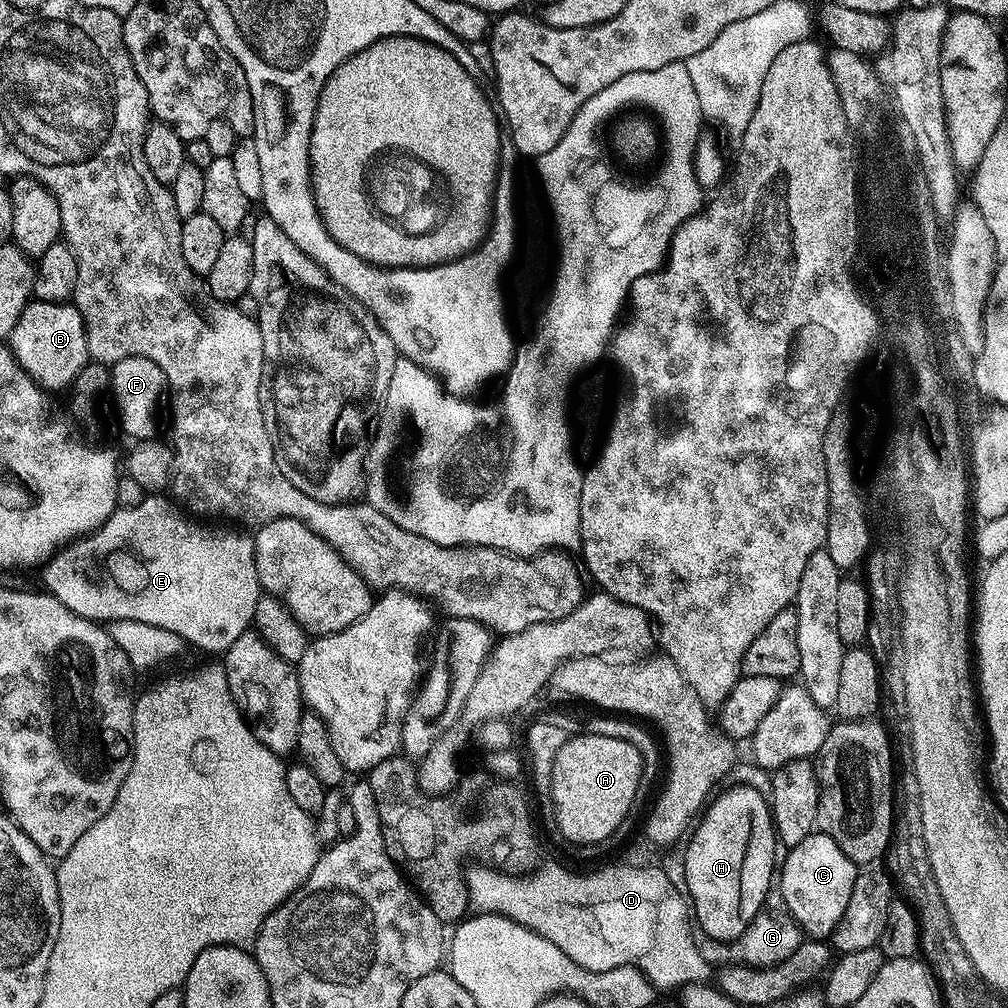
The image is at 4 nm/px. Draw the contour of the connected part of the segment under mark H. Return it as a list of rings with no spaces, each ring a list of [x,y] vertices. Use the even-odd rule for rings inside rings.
[[[727,788],[703,809],[698,823],[687,837],[688,849],[684,852],[683,887],[699,931],[708,935],[712,942],[734,941],[743,935],[764,906],[768,893],[773,891],[774,873],[778,868],[778,837],[765,793],[763,796],[756,788]]]

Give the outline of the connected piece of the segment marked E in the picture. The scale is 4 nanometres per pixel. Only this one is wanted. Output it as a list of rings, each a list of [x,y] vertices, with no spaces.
[[[160,494],[145,495],[144,501],[133,508],[117,507],[112,517],[100,528],[95,528],[86,536],[81,536],[67,544],[43,565],[44,584],[43,587],[49,596],[52,596],[70,609],[74,614],[86,620],[95,622],[113,622],[115,620],[129,620],[130,622],[144,622],[146,626],[158,626],[162,630],[170,630],[178,634],[185,642],[185,645],[196,648],[205,648],[208,652],[227,653],[228,647],[238,638],[238,634],[249,631],[252,628],[254,618],[254,606],[262,594],[258,570],[256,569],[256,542],[251,535],[239,536],[228,528],[207,528],[207,523],[197,522],[189,518],[171,499],[163,500],[165,497]]]

